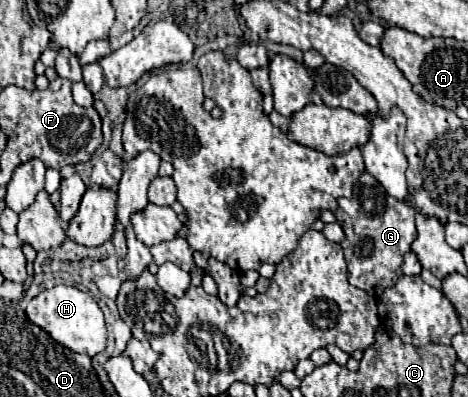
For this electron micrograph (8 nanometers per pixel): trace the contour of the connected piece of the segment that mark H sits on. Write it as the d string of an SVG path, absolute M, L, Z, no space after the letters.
M55 285L51 289L41 291L37 297L23 303L23 311L33 325L41 327L55 343L59 343L65 349L71 349L75 353L83 353L89 357L105 349L107 329L103 321L103 311L99 309L97 301L89 293L79 291L73 285Z

